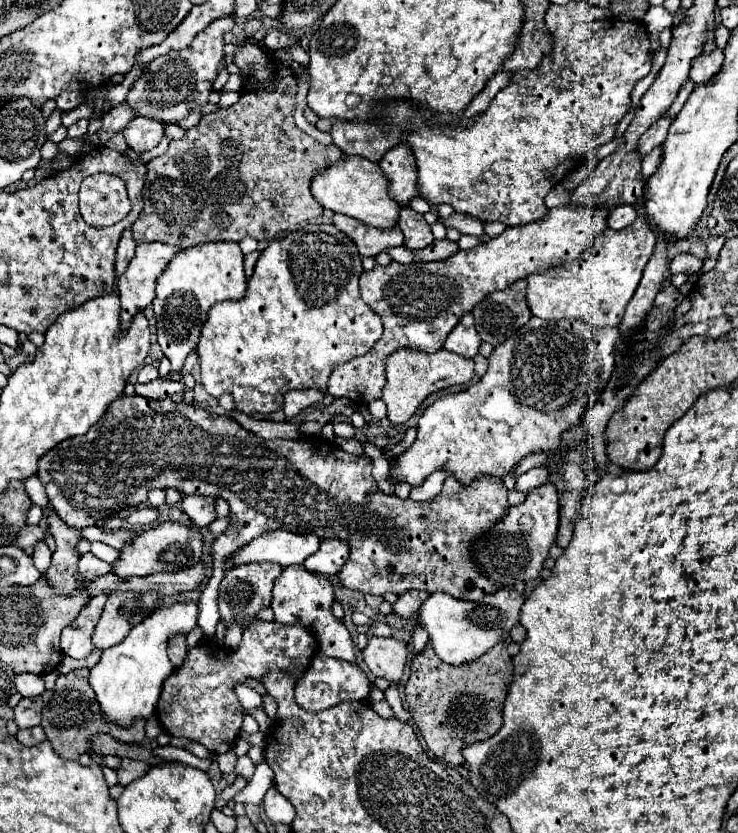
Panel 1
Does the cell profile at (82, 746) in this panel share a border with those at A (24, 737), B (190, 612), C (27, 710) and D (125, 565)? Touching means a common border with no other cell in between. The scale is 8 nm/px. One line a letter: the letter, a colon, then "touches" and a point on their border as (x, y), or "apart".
A: touches (43, 730)
B: touches (103, 715)
C: touches (42, 710)
D: apart

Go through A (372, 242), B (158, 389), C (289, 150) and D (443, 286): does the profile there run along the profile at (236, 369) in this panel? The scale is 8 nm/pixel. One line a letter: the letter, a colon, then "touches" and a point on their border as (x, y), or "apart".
A: touches (348, 237)
B: apart
C: touches (295, 229)
D: touches (374, 342)

